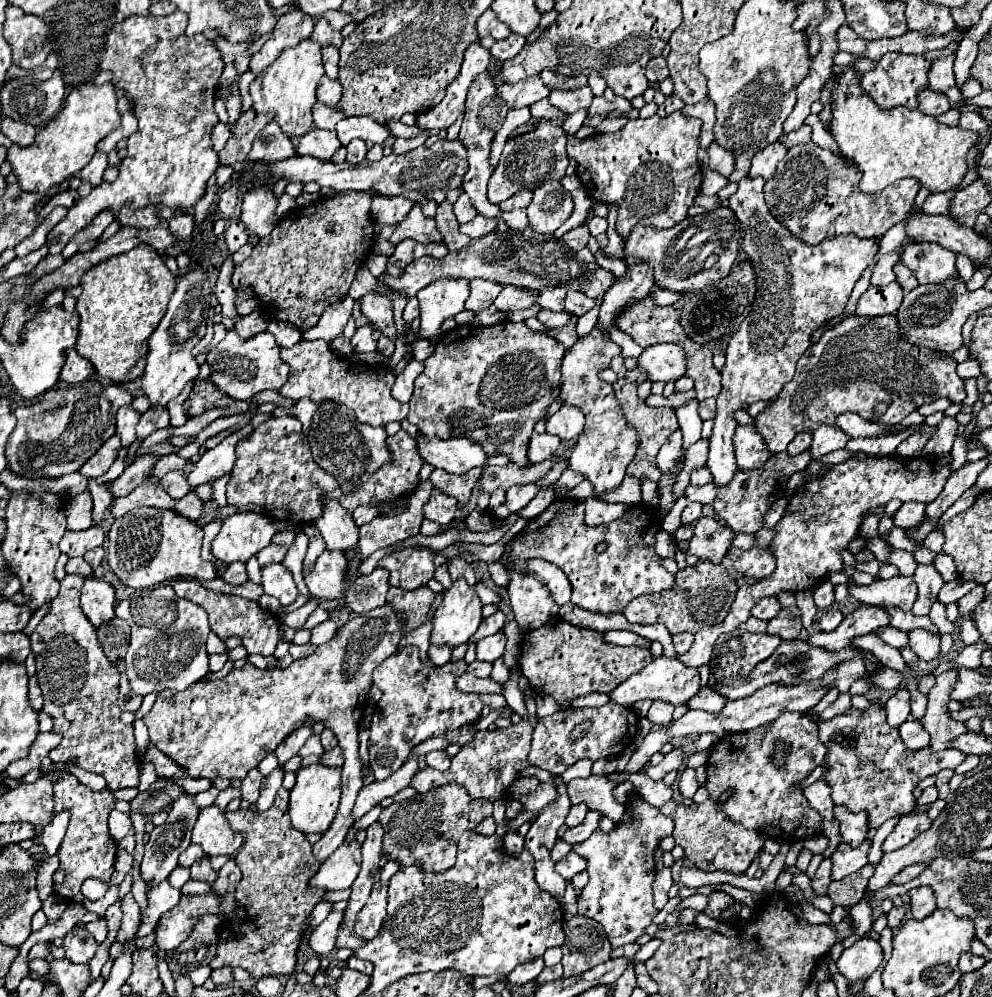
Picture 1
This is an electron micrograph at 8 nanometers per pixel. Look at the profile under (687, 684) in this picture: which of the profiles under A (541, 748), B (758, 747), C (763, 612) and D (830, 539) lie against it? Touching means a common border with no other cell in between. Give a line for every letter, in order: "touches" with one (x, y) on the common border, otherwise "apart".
A: touches (620, 704)
B: apart
C: apart
D: touches (679, 661)

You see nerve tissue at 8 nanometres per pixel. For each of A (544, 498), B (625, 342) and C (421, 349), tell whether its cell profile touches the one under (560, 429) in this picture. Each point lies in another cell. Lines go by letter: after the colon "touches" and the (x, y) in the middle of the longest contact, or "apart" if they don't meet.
A: apart
B: apart
C: apart

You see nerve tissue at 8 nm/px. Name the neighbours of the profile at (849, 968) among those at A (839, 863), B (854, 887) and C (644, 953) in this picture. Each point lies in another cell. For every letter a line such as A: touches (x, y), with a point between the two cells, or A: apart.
A: apart
B: apart
C: apart

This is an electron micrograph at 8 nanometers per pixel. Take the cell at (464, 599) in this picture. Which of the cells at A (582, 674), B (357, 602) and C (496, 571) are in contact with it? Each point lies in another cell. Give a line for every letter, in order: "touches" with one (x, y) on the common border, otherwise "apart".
A: apart
B: apart
C: apart

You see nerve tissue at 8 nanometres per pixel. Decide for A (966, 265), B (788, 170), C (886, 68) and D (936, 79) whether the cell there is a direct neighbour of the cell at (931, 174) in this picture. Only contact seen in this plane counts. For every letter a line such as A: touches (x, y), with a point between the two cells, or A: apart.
A: apart
B: touches (887, 186)
C: touches (876, 103)
D: apart

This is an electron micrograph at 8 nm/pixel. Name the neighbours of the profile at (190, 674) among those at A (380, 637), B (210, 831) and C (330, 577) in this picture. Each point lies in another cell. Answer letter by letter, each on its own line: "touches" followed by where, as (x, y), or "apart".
A: touches (179, 690)
B: apart
C: apart

